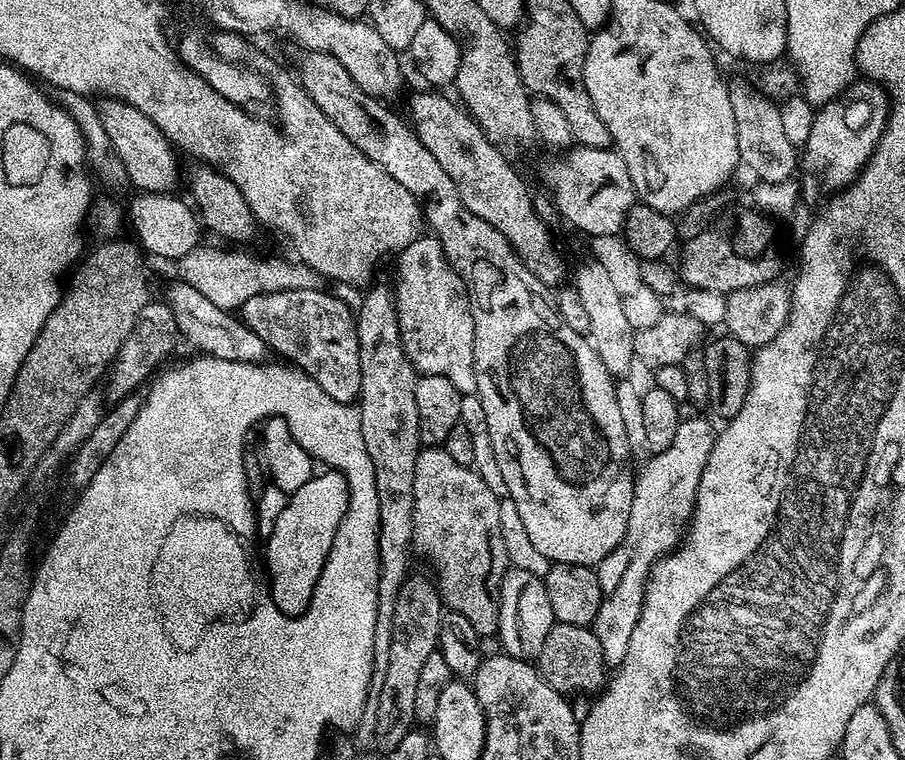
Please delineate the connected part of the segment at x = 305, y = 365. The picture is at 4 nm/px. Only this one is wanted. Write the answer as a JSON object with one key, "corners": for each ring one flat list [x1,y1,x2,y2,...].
{"corners":[[286,289,282,292,263,290,252,296,242,307,242,323,268,348,277,352,281,361,295,366,310,377,334,402,352,404,360,395,360,342,356,335,356,321,351,308,318,289]]}

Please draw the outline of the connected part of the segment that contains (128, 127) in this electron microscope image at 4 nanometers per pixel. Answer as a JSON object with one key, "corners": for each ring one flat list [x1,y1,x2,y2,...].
{"corners":[[115,98,101,99,98,107,102,126,109,135,112,149,125,167,127,183,145,193,171,193,176,184,177,153,160,127,150,119,147,112,139,112,133,104,126,104]]}

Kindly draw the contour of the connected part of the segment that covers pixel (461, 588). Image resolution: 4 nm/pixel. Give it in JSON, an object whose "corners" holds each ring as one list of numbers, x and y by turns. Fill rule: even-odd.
{"corners":[[424,446,416,453,411,547,432,563,443,607,466,618,479,637,496,632,498,600,488,593,488,575,492,572,492,540,494,544,499,509,494,490,471,467,454,462,444,446]]}

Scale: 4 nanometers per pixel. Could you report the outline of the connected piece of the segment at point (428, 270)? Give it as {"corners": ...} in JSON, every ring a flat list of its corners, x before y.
{"corners":[[424,234,412,241,399,253,400,273,396,276,394,288,394,309,400,345,409,365,417,368,417,373,425,376,444,376,461,394,476,391,476,363,474,362,474,322,472,309,461,277,453,271,444,256,443,246,435,235]]}

